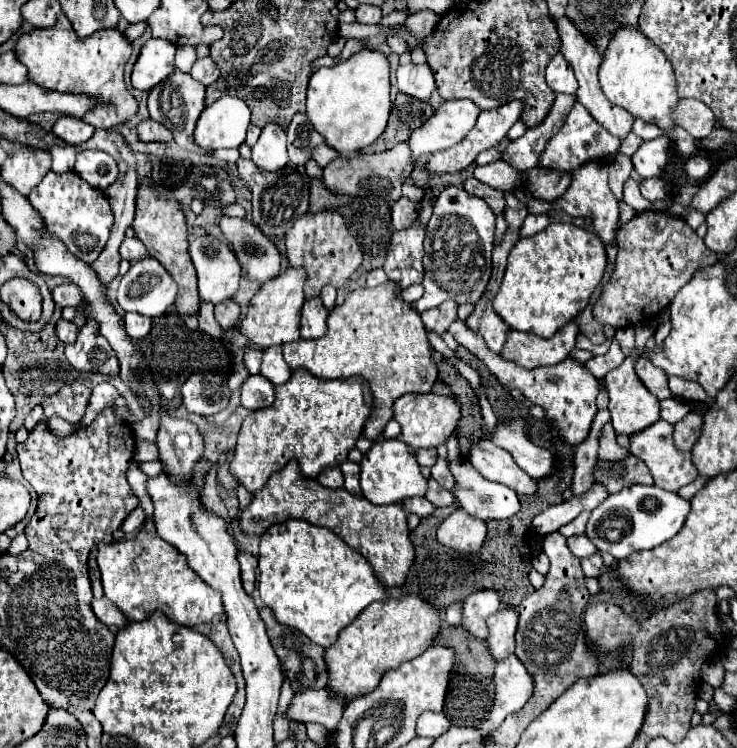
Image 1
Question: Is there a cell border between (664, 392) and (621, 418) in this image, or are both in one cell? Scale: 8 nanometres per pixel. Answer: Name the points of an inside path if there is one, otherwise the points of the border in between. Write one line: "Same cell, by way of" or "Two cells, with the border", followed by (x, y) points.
Two cells, with the border (636, 359), (634, 365), (635, 374), (642, 381), (644, 387), (660, 401)

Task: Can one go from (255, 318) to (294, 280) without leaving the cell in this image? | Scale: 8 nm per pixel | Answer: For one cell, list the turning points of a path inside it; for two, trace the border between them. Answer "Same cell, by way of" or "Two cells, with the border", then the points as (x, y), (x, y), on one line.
Same cell, by way of (273, 303)

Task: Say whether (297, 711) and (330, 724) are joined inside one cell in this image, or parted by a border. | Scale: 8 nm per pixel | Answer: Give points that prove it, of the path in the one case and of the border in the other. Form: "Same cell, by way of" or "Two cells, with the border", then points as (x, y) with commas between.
Same cell, by way of (330, 723)

